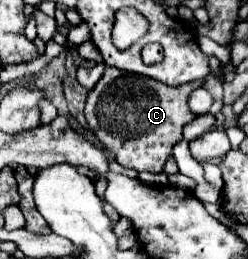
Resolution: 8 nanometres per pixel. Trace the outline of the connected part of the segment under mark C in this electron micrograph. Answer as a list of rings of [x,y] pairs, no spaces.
[[[107,67],[101,81],[87,95],[87,125],[105,145],[105,149],[117,157],[119,165],[135,171],[161,173],[173,145],[183,139],[183,127],[195,119],[193,113],[189,113],[187,97],[193,93],[193,89],[203,87],[203,81],[205,79],[169,87],[137,73]]]

